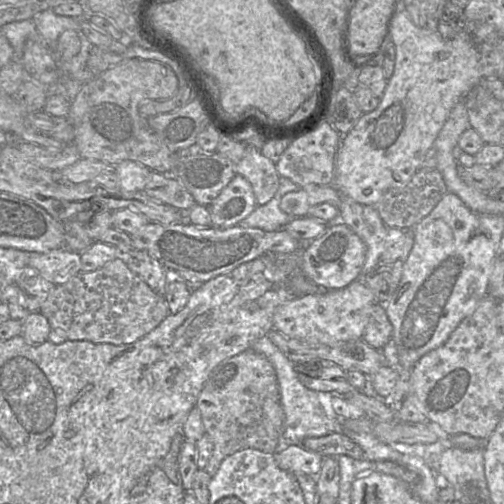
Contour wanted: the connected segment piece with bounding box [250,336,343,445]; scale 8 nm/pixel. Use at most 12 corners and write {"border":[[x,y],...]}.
{"border":[[268,336],[250,349],[275,370],[283,445],[342,430]]}

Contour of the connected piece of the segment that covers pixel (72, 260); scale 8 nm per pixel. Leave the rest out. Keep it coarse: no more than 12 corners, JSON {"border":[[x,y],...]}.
{"border":[[30,253],[28,266],[54,285],[81,272],[80,253]]}

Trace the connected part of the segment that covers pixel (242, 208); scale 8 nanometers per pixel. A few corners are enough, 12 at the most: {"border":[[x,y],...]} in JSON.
{"border":[[236,174],[208,206],[211,226],[238,225],[256,207]]}

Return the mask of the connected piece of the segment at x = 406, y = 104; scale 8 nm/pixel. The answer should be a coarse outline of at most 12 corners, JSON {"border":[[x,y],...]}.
{"border":[[392,25],[379,105],[342,140],[333,185],[374,206],[411,181],[483,79],[466,31]]}

